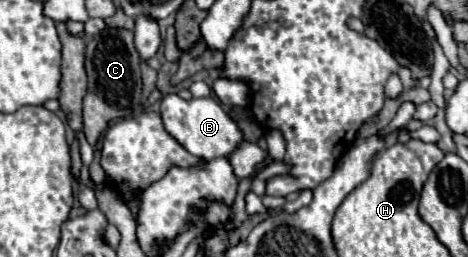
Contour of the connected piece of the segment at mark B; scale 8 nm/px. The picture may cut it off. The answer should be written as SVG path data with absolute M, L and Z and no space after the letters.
M169 93L161 99L161 119L173 139L177 139L193 155L199 155L207 161L229 155L243 141L243 135L233 123L233 119L221 109L221 105L213 97L185 101L179 95Z

